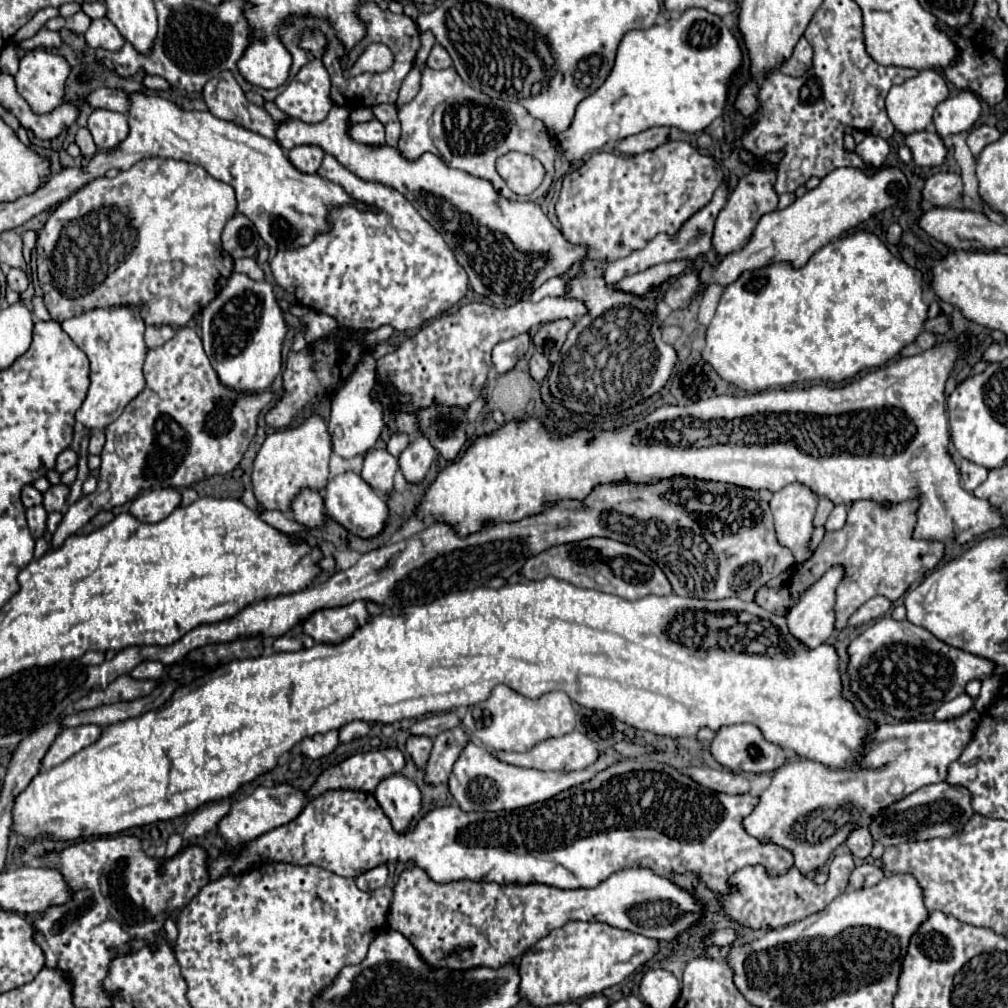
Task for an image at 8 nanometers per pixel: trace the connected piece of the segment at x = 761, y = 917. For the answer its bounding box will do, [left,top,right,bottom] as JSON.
[719,854,855,930]

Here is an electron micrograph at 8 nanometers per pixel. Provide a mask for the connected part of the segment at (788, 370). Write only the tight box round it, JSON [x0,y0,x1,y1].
[701,230,929,392]

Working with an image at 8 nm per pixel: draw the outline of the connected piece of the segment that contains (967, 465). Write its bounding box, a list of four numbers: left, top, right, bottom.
[961,460,989,492]

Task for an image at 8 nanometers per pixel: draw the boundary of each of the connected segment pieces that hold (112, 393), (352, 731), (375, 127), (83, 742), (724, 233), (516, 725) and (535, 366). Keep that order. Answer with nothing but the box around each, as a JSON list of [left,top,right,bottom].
[[61,306,147,430],[339,722,369,742],[349,120,385,146],[43,724,103,770],[713,170,777,258],[463,684,575,752],[529,352,551,382]]

